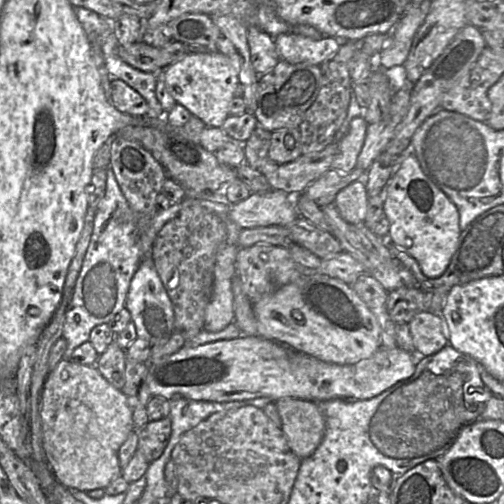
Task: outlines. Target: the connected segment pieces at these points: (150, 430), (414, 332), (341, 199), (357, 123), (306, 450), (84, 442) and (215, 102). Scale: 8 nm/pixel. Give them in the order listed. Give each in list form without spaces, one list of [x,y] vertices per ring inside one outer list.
[[[170,417],[149,421],[138,431],[138,450],[152,463],[164,452],[170,440],[172,423]]]
[[[420,312],[409,322],[409,329],[420,356],[433,355],[449,344],[445,321],[439,314]]]
[[[367,173],[340,190],[334,201],[341,218],[351,224],[364,224],[368,210]]]
[[[358,116],[352,119],[348,133],[338,143],[338,153],[332,169],[339,173],[349,173],[356,168],[357,158],[363,147],[368,123]]]
[[[288,397],[275,402],[290,451],[301,460],[310,457],[320,445],[326,428],[318,403]]]
[[[64,358],[52,371],[49,372],[42,391],[41,420],[43,436],[42,444],[45,452],[45,460],[56,480],[63,486],[68,489],[77,489],[83,492],[95,489],[105,489],[115,478],[122,474],[122,468],[119,464],[119,450],[128,438],[129,434],[136,429],[133,422],[133,408],[129,405],[123,391],[116,389],[112,384],[110,384],[101,375],[95,365],[81,365]]]
[[[219,51],[193,52],[168,65],[161,75],[176,103],[183,105],[207,127],[221,128],[230,115],[230,104],[239,83],[239,66]]]

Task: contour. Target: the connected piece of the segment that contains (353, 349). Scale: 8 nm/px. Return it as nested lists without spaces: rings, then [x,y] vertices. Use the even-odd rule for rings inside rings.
[[[326,274],[301,275],[252,305],[260,337],[284,344],[321,361],[353,365],[380,347],[380,327],[367,305],[343,281]]]

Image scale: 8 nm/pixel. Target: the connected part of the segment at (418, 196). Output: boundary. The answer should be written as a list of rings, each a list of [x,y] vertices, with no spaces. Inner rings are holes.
[[[410,153],[407,156],[400,156],[399,158],[399,165],[386,187],[384,214],[390,222],[389,241],[413,256],[420,264],[421,270],[426,277],[440,277],[447,269],[456,251],[462,232],[459,228],[459,213],[457,207],[447,195],[423,173],[414,153]]]

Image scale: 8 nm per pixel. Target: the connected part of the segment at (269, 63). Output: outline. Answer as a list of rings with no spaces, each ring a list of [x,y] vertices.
[[[249,27],[247,35],[252,66],[258,75],[264,74],[281,60],[274,37],[259,27]]]

